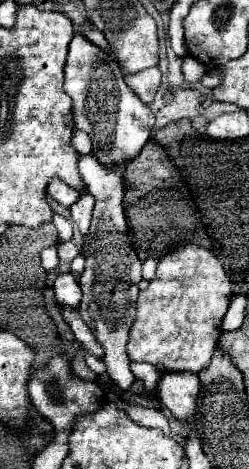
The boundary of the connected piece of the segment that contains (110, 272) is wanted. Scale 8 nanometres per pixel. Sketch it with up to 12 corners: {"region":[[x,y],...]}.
{"region":[[93,153],[79,175],[95,197],[83,241],[79,311],[109,379],[135,375],[141,259],[123,215],[123,171]]}

